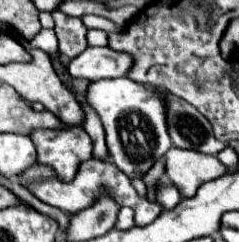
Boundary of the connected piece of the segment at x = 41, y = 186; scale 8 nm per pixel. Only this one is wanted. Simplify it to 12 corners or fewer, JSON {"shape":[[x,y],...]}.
{"shape":[[111,162],[79,164],[71,182],[43,164],[19,174],[41,202],[75,214],[101,190],[135,208],[137,226],[161,212]]}

